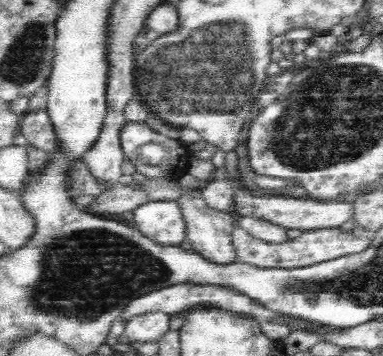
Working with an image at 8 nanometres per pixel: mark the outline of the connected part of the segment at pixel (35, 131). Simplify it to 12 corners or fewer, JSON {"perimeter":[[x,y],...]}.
{"perimeter":[[45,109],[21,116],[19,132],[50,155],[58,139]]}

